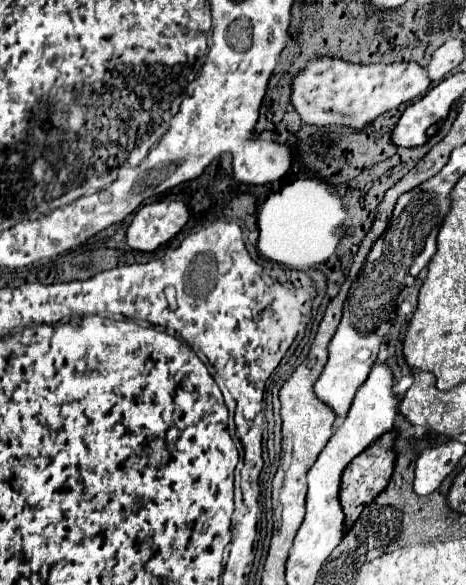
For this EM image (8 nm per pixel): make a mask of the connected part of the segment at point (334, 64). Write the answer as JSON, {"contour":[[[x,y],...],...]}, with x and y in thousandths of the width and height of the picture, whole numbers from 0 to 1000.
{"contour":[[[680,99],[629,137],[624,171],[646,205],[663,215],[732,215],[770,226],[822,191],[908,164],[925,147],[925,137],[916,137],[916,123],[908,120],[912,116],[891,106],[745,109],[719,99]]]}

